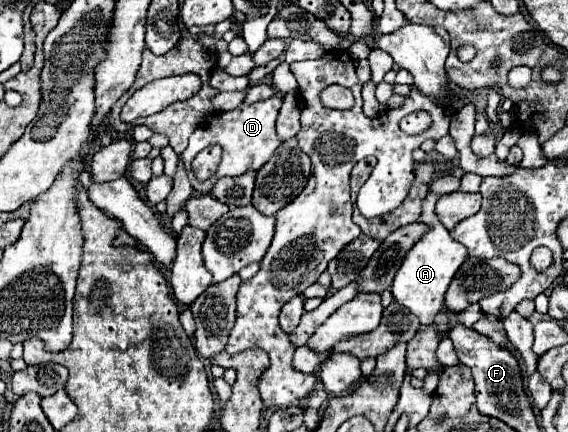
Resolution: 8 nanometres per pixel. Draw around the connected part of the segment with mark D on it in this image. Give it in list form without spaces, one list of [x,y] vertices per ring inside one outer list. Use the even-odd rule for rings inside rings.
[[[276,94],[268,100],[262,100],[258,104],[240,104],[238,108],[230,110],[230,112],[218,112],[218,114],[212,114],[208,116],[208,120],[204,120],[196,130],[194,134],[190,136],[190,144],[188,148],[180,154],[184,166],[190,166],[190,154],[198,154],[200,148],[208,146],[208,144],[220,144],[222,146],[222,162],[220,162],[220,168],[218,172],[206,180],[206,182],[198,182],[194,178],[194,174],[190,174],[188,170],[188,178],[190,178],[190,184],[192,188],[198,192],[198,194],[210,194],[212,186],[216,184],[218,178],[222,176],[242,176],[244,172],[248,170],[260,170],[274,154],[274,150],[280,146],[280,140],[276,138],[276,130],[274,130],[274,122],[276,122],[276,116],[278,116],[278,110],[280,110],[280,104],[282,104],[282,98]]]

